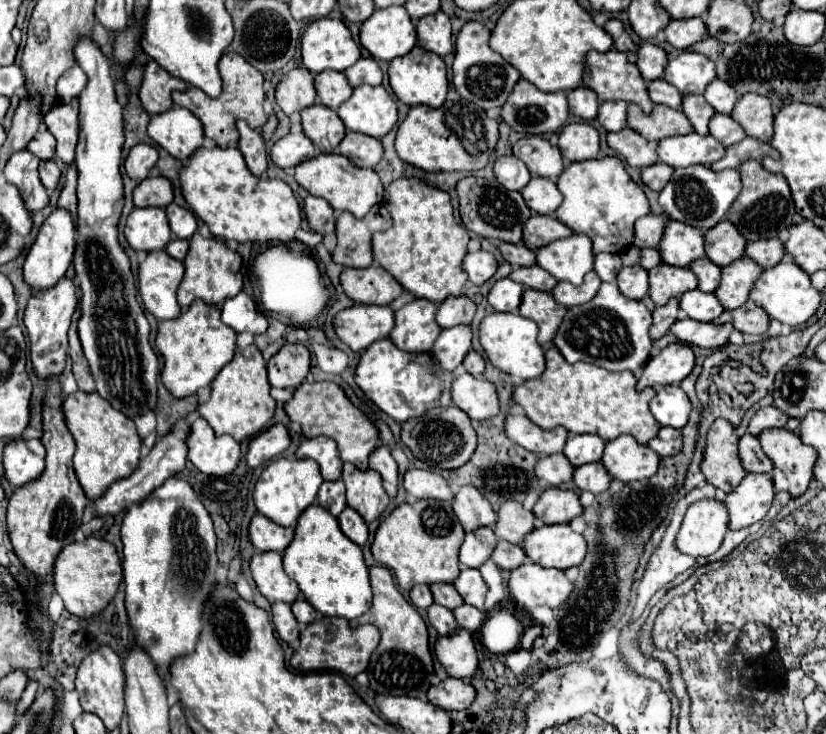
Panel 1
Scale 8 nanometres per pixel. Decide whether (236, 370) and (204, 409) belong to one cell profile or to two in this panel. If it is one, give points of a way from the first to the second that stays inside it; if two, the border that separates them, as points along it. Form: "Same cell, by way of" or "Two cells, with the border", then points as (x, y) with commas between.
Same cell, by way of (220, 408)

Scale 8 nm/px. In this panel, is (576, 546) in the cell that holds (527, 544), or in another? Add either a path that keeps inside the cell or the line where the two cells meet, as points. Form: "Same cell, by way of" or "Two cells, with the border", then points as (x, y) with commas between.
Same cell, by way of (564, 542)

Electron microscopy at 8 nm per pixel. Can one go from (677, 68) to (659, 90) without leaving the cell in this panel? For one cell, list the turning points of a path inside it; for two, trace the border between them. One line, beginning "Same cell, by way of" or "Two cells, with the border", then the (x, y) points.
Two cells, with the border (663, 78), (666, 81), (668, 81), (670, 85), (676, 87), (676, 89), (680, 91), (680, 93), (683, 96)

